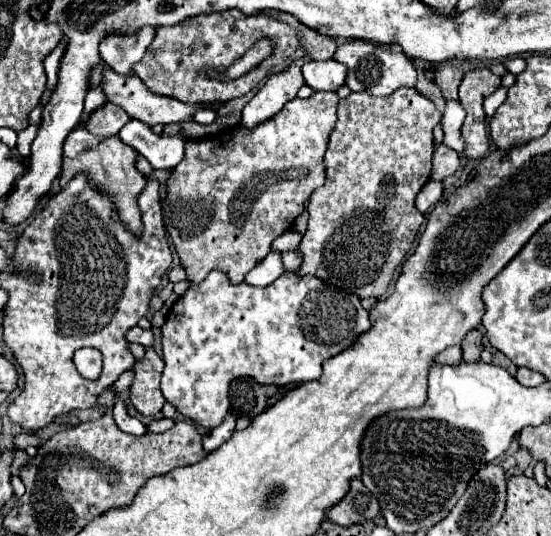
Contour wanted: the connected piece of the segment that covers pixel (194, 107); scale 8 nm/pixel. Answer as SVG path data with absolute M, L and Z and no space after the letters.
M116 72L106 74L104 92L106 92L108 102L120 106L128 116L132 116L136 120L142 120L142 122L146 122L150 126L154 126L154 124L170 124L170 122L186 122L186 120L192 120L198 110L210 108L208 104L186 104L186 102L180 102L180 100L176 100L172 96L152 94L142 84L142 80L138 80L138 76L120 76Z

